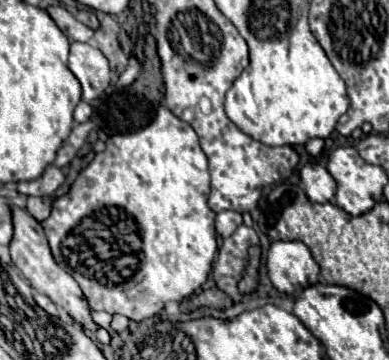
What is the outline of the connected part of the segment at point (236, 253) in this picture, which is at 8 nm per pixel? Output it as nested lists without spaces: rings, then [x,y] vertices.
[[[239,225],[237,231],[231,237],[223,239],[223,245],[219,247],[219,257],[213,267],[213,277],[217,287],[225,291],[235,303],[241,301],[237,283],[247,263],[247,249],[257,243],[259,243],[257,233],[247,225]]]

